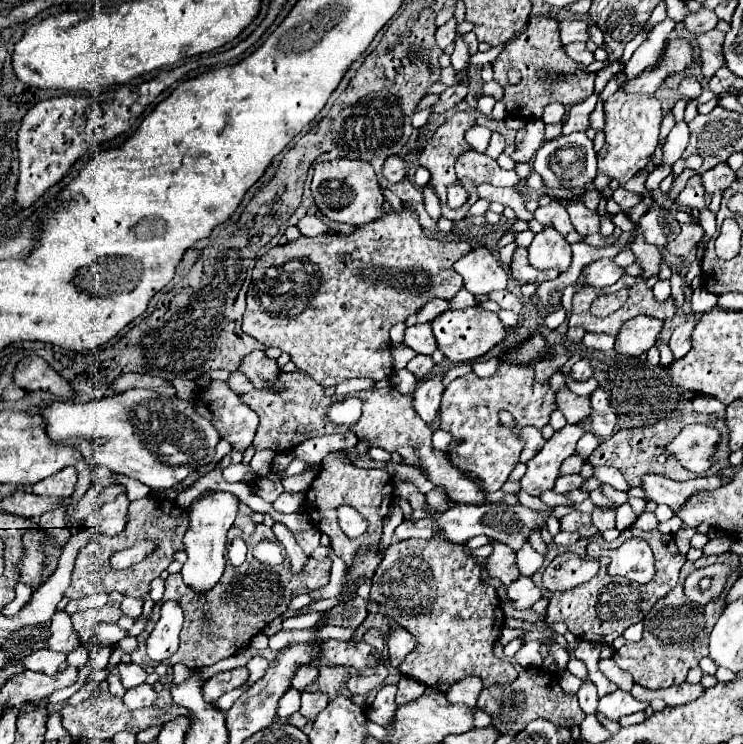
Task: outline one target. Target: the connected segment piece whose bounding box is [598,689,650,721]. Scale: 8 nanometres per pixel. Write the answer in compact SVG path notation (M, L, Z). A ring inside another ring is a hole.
M618 689L618 691L614 691L614 693L610 693L610 695L606 695L606 697L600 699L598 711L604 717L608 717L610 721L620 721L620 717L632 715L636 711L644 711L648 705L650 703L640 703L630 693Z

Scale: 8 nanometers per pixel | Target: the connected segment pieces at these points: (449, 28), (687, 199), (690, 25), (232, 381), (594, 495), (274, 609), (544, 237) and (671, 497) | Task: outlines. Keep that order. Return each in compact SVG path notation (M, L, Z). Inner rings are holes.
M450 19L446 25L436 29L436 43L444 51L456 37L456 19Z
M700 175L688 179L688 183L682 189L682 193L678 195L676 203L686 205L686 207L694 207L694 209L704 209L704 189L702 189Z
M698 9L698 11L688 13L684 17L684 27L694 35L700 35L700 33L706 33L706 31L714 29L716 23L718 23L718 17L710 9Z
M232 371L230 373L230 379L228 379L228 387L234 391L234 393L248 393L254 385L246 379L246 375L244 373L240 373L240 371Z
M598 488L590 492L589 498L596 506L604 507L604 509L610 507L611 509L617 510L619 507L618 504L605 497Z
M248 537L248 557L246 557L246 561L240 567L226 565L226 571L224 571L222 579L206 595L196 595L196 591L190 591L190 587L186 587L186 583L182 581L180 573L168 575L164 585L163 602L158 601L158 603L154 603L146 628L138 635L138 647L130 653L132 663L142 665L144 669L150 669L150 667L158 665L158 661L152 661L146 655L144 639L153 629L156 617L159 616L160 605L163 605L164 601L176 600L180 603L184 611L184 624L180 633L180 647L178 647L178 651L170 659L166 659L162 663L164 665L184 663L186 667L202 667L202 665L214 665L216 661L226 659L226 657L238 653L238 649L246 647L256 633L260 633L272 619L280 617L288 609L288 603L290 603L292 595L302 593L302 591L312 591L314 587L324 587L330 581L330 559L320 561L320 565L314 565L314 569L310 569L310 573L306 575L302 571L300 573L292 573L290 557L286 553L284 553L284 561L280 565L270 567L270 565L264 565L258 559L254 559L252 549L254 549L254 537ZM316 567L320 569L320 575L316 575ZM203 611L208 611L212 617L222 617L222 635L220 635L220 629L214 629L214 627L212 629L202 629L200 627L204 626Z
M546 225L530 243L528 261L536 269L558 269L564 273L572 263L570 243L552 225Z
M644 475L642 477L642 489L644 489L646 497L656 503L666 503L672 511L678 511L684 505L684 501L690 495L694 495L696 491L716 489L722 483L726 483L726 479L720 479L720 477L698 477L698 479L684 481L684 483L672 481L662 475Z

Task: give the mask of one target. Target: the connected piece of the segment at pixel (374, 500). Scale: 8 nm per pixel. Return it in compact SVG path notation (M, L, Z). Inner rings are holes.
M330 453L320 463L320 473L306 493L304 513L308 515L310 523L318 531L326 533L332 539L334 553L340 559L344 559L346 565L350 565L354 561L354 555L358 553L358 547L362 547L362 543L378 543L380 541L382 521L384 521L392 501L394 501L394 485L392 485L392 477L384 469L360 469L360 467L344 461L338 453ZM340 505L354 507L368 521L368 529L362 537L352 539L352 537L344 535L344 531L340 529L340 525L336 521L336 509Z

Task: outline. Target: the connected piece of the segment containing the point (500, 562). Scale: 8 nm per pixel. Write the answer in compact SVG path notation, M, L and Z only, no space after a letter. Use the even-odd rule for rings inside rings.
M492 541L492 545L494 545L494 551L486 563L486 571L490 577L496 577L504 585L510 585L510 581L518 577L514 551L508 545L500 545L498 541Z

